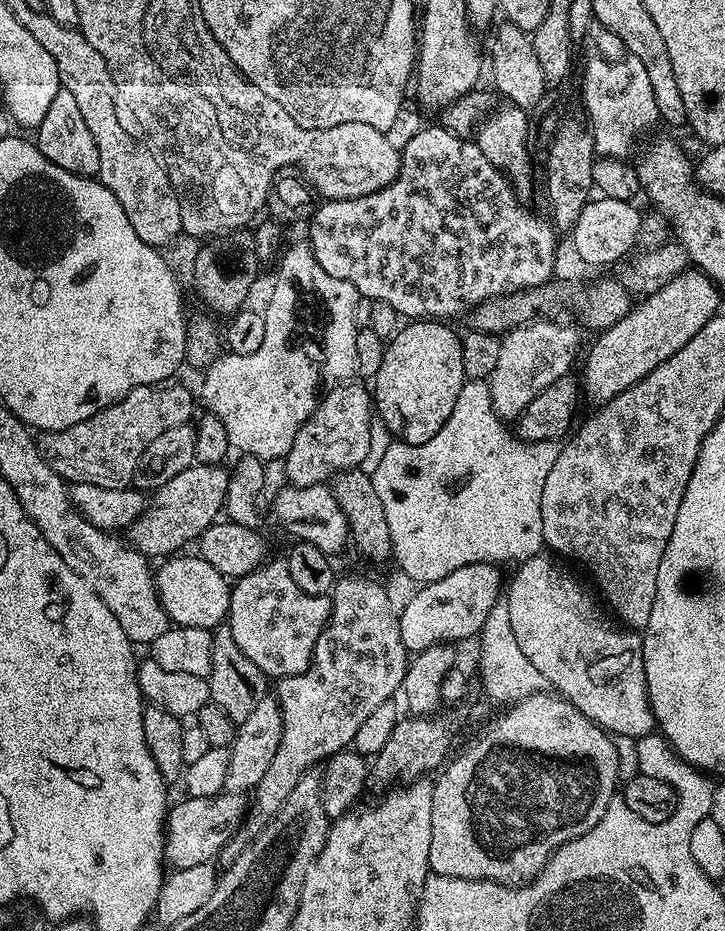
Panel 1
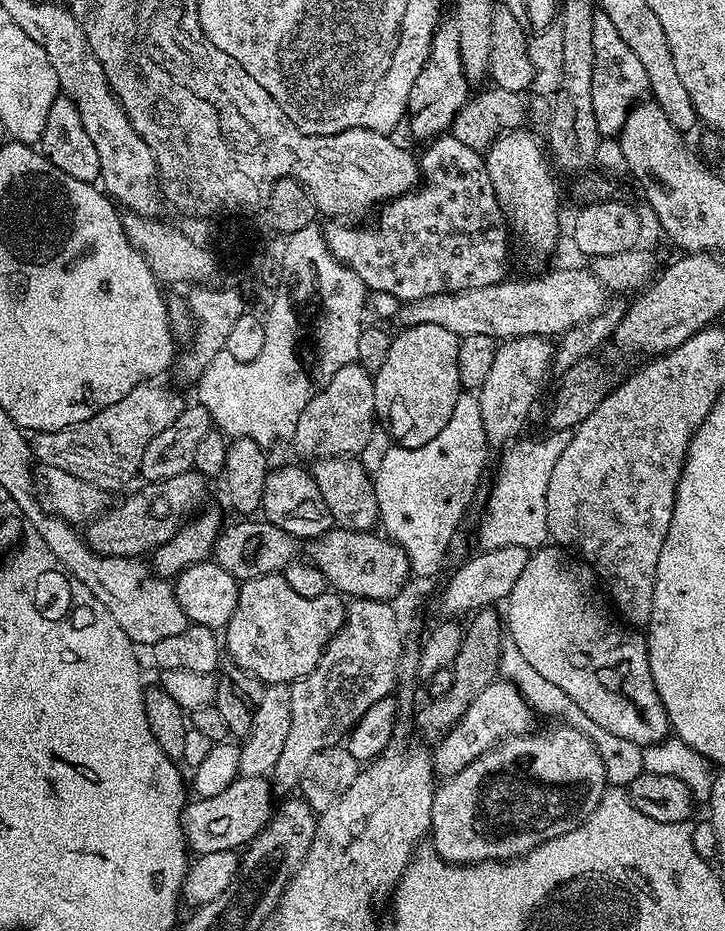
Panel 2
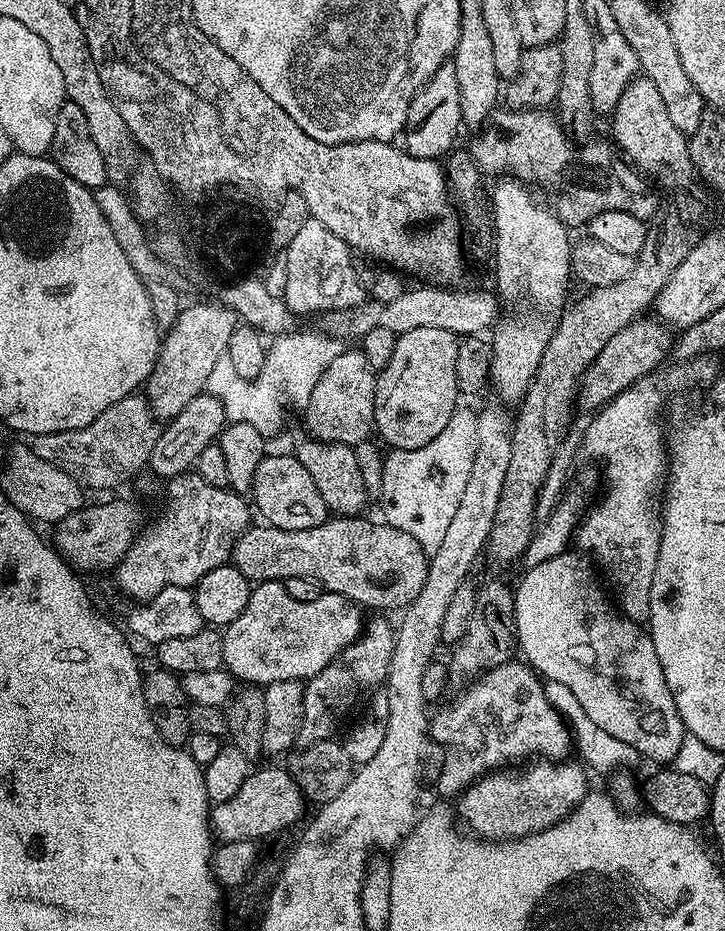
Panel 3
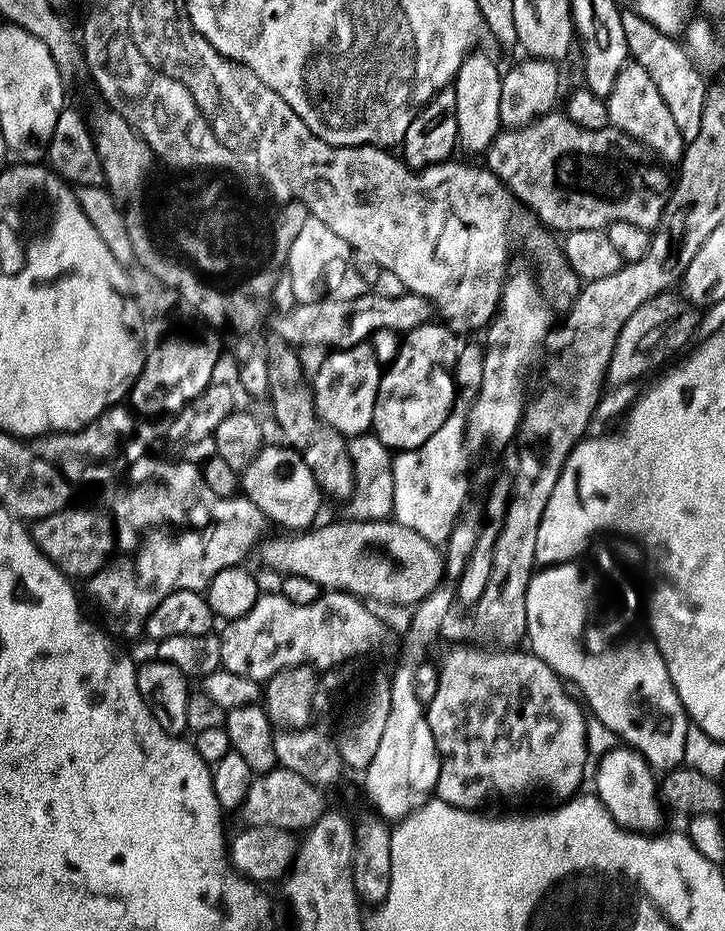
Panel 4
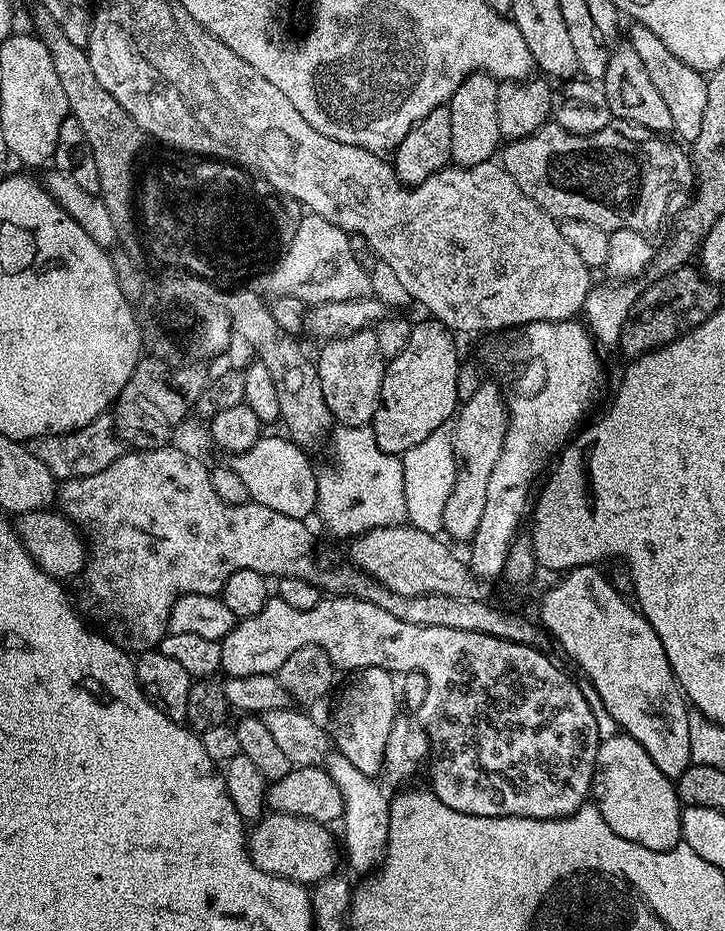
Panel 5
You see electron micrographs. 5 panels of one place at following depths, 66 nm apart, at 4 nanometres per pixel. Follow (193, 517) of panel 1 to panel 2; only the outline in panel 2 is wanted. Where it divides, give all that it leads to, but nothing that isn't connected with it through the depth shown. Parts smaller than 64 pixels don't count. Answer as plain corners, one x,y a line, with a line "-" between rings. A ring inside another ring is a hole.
195,470
166,478
165,481
145,483
121,504
113,503
108,511
89,520
82,535
89,546
103,556
147,557
170,542
181,524
197,511
196,504
202,503
208,496
208,484
209,481

